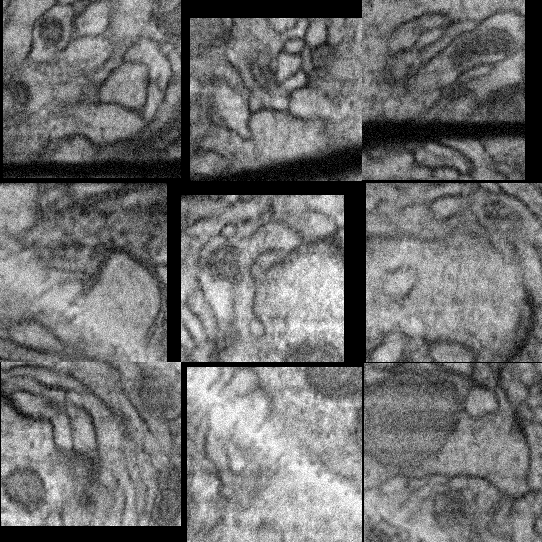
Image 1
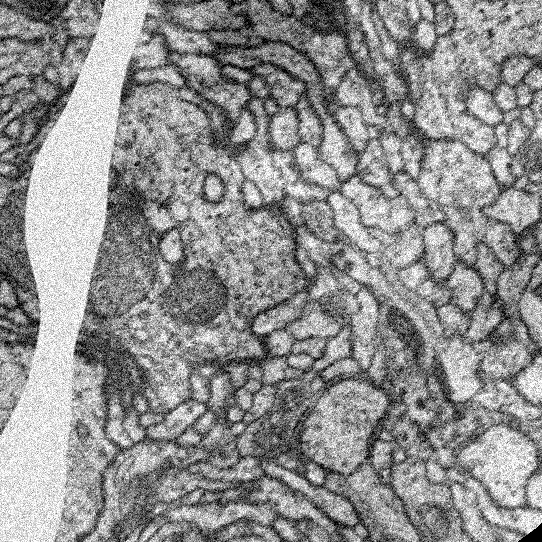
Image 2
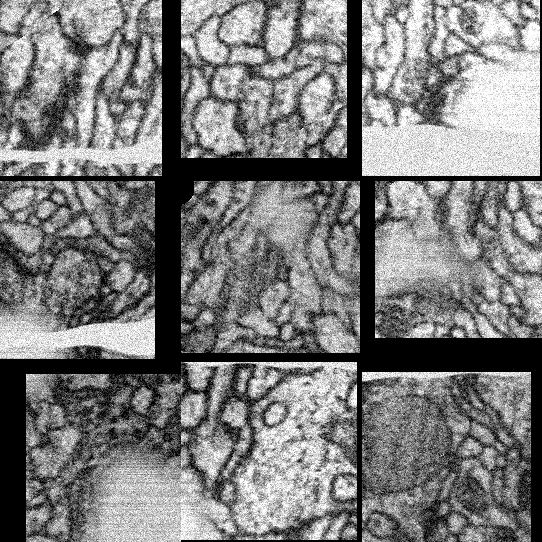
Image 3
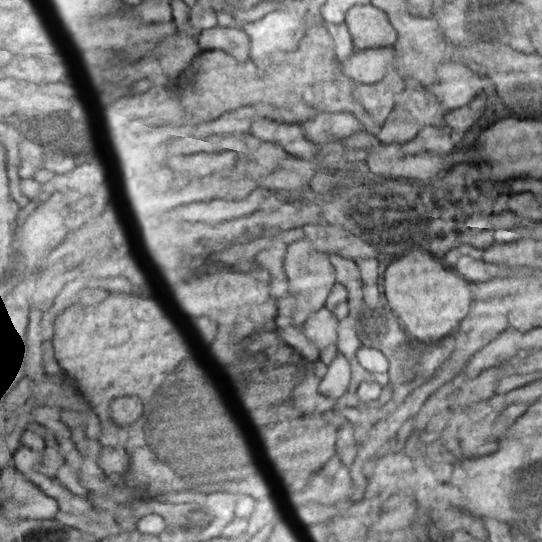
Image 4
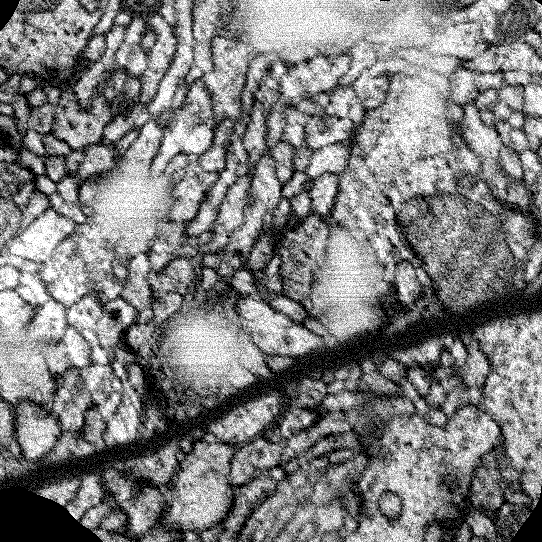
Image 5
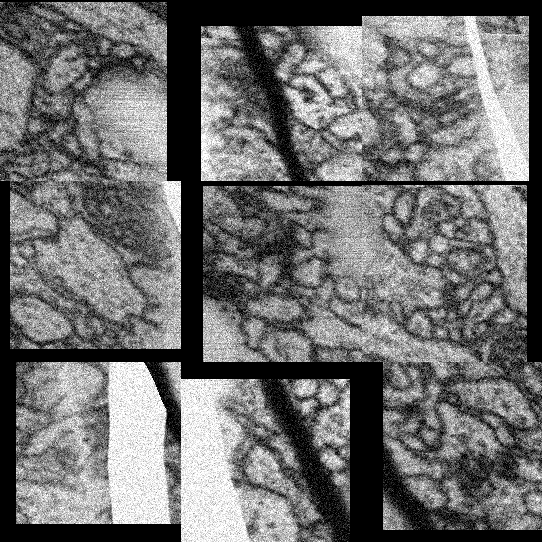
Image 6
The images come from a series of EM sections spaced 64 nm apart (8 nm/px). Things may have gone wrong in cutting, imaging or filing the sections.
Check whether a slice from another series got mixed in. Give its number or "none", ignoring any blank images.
6

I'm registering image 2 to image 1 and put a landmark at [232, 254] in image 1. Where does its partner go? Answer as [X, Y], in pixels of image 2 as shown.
[334, 294]

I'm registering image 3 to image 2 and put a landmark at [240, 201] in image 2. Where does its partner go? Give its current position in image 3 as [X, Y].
[270, 383]

